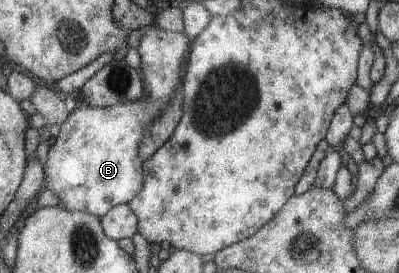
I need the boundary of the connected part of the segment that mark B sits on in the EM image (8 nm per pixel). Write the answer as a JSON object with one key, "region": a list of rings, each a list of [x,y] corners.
{"region":[[[145,29],[141,36],[137,36],[135,45],[140,57],[140,71],[143,88],[141,97],[122,104],[109,107],[79,106],[75,108],[59,125],[59,134],[55,136],[53,144],[49,146],[42,172],[45,187],[57,196],[57,206],[67,211],[85,212],[97,218],[104,217],[113,206],[125,203],[136,197],[143,184],[143,175],[140,165],[142,161],[137,156],[137,146],[144,133],[144,126],[158,115],[166,103],[176,93],[176,87],[182,82],[183,67],[180,63],[184,56],[189,56],[187,36],[182,33],[165,31],[162,29]]]}

